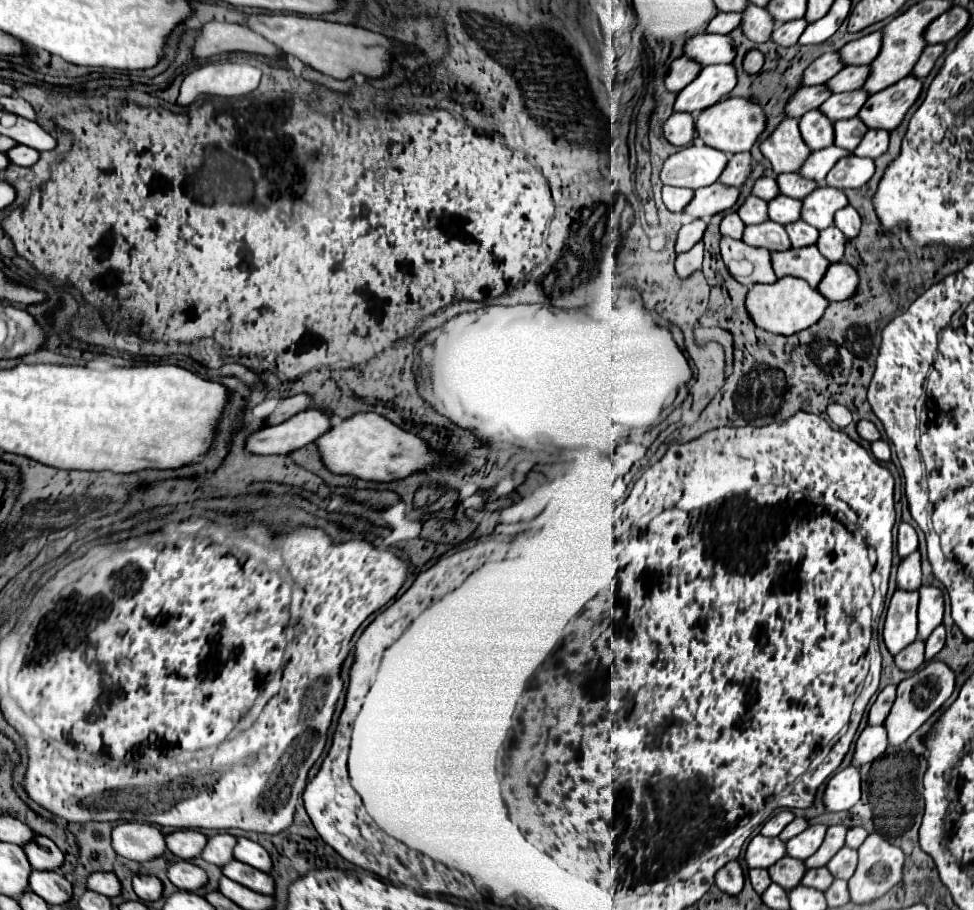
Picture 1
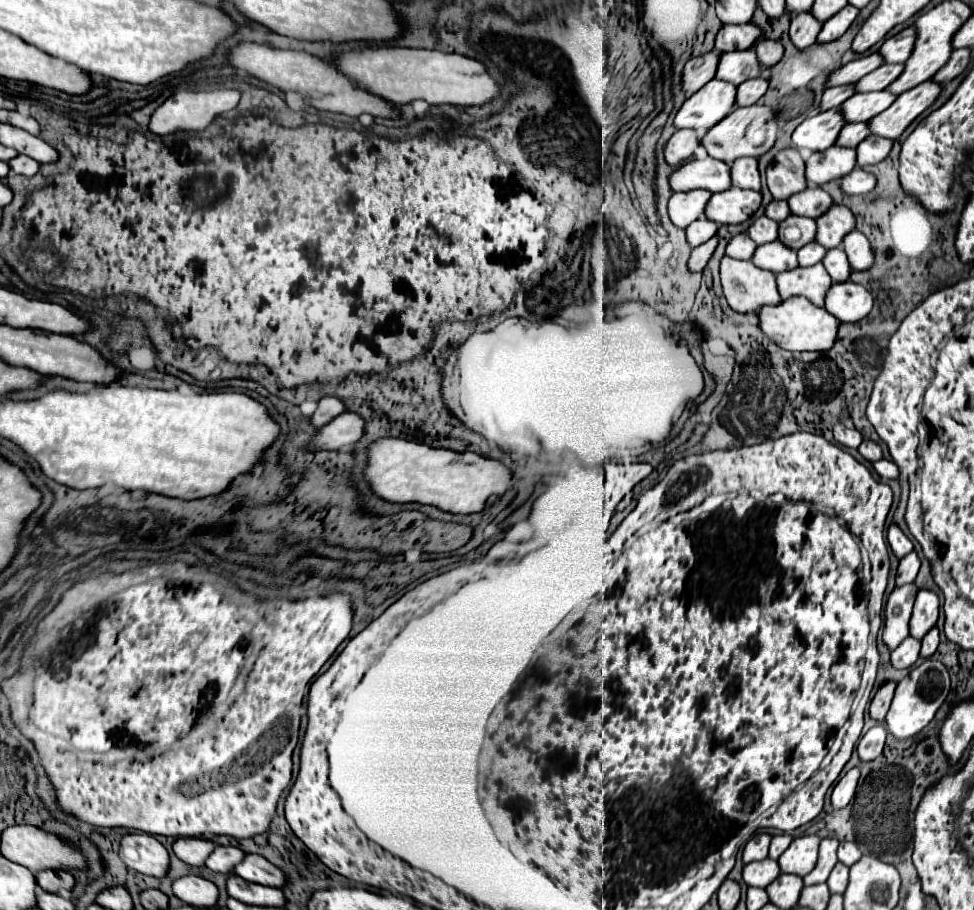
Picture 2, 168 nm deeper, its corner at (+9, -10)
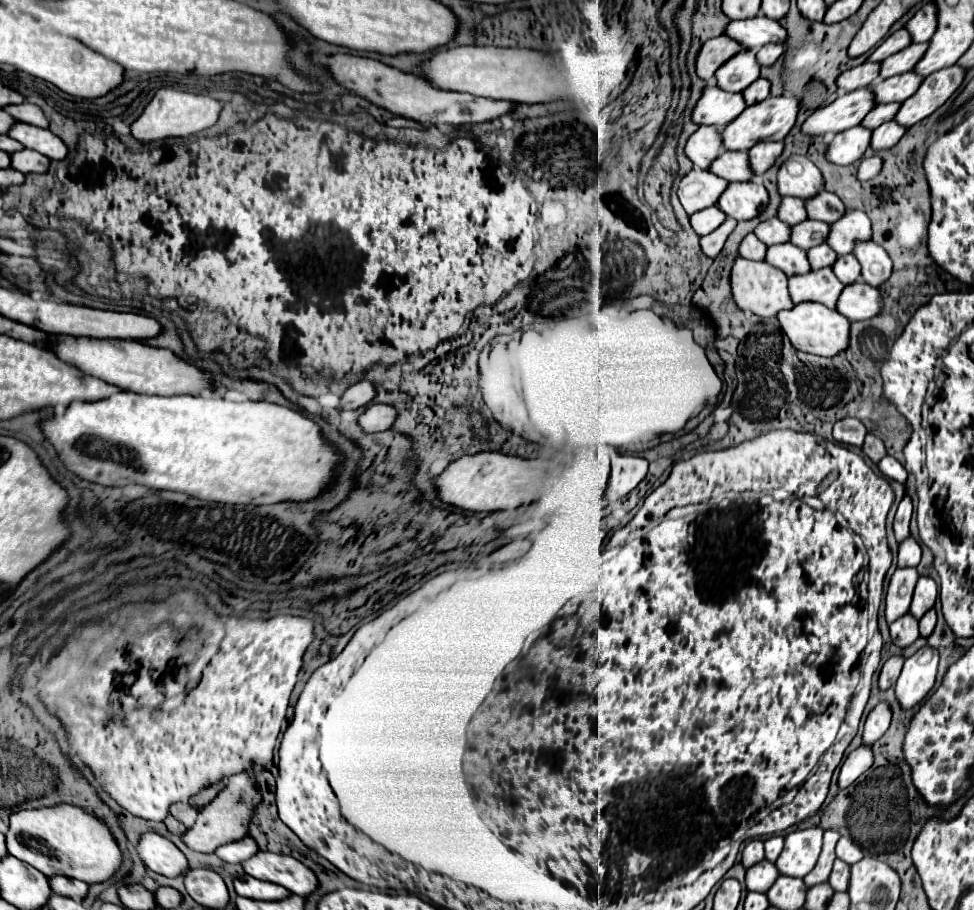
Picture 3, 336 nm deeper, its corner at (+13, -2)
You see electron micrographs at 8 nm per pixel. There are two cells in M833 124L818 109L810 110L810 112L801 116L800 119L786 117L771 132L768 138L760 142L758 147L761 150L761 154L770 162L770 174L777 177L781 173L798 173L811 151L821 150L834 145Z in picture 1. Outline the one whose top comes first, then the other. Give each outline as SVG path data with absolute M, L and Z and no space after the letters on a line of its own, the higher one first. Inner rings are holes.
M818 109L810 110L810 112L798 119L800 134L811 151L834 145L833 124Z
M786 117L778 126L771 132L768 138L760 142L759 147L761 154L770 162L770 174L774 177L781 173L798 173L801 165L805 163L806 158L811 153L810 148L803 140L798 127L798 119Z

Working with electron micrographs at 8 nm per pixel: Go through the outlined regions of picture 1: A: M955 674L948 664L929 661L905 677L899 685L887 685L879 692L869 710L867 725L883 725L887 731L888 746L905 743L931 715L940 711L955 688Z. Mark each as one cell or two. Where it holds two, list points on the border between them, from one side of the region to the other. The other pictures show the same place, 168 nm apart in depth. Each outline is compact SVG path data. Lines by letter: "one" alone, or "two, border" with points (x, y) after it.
A: two, border (897, 685), (892, 706), (882, 724)

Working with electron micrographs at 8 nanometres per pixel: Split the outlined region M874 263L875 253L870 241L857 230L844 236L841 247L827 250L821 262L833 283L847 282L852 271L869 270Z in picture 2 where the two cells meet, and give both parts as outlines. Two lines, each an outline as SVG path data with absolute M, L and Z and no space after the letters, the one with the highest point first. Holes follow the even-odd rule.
M854 230L845 235L841 248L846 252L850 267L855 272L869 270L875 263L874 250L863 232Z
M841 247L827 250L821 264L824 265L829 276L833 278L833 283L847 282L847 280L850 280L853 270L850 267L846 252Z

